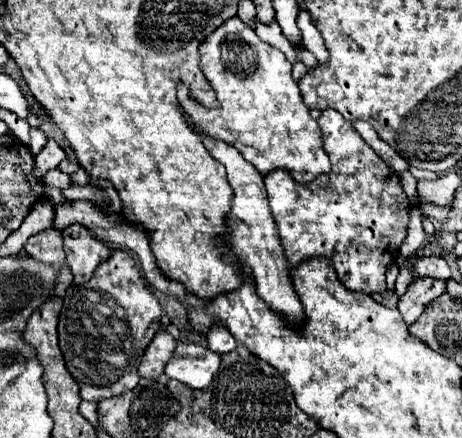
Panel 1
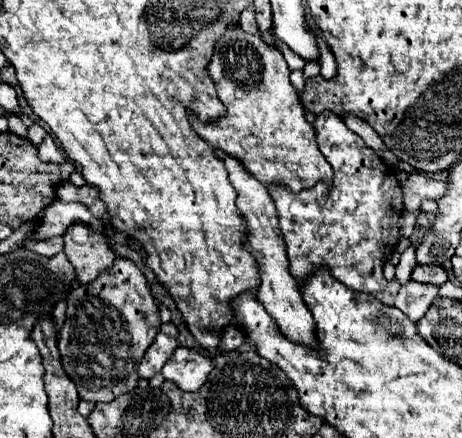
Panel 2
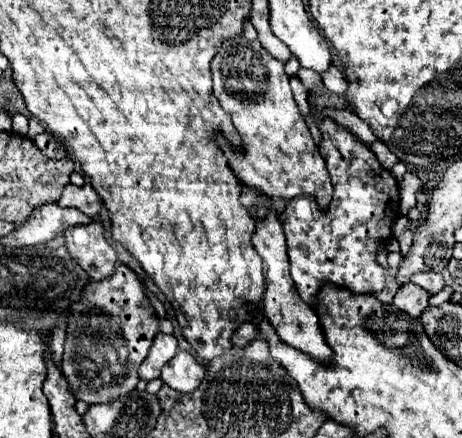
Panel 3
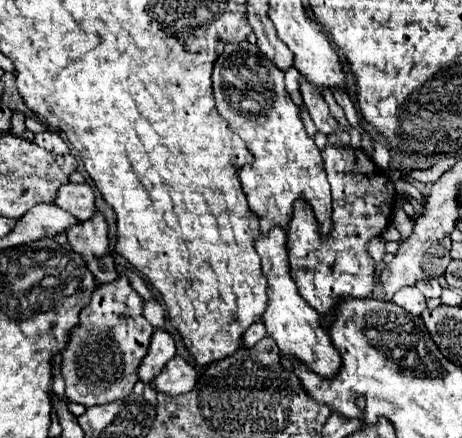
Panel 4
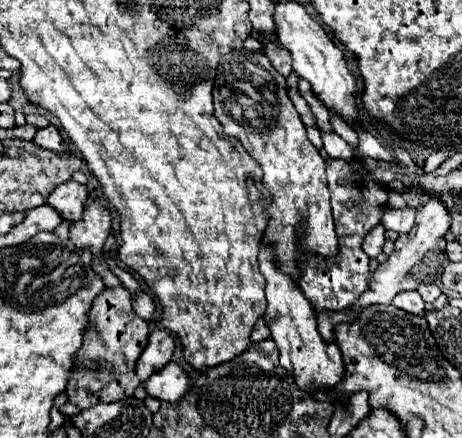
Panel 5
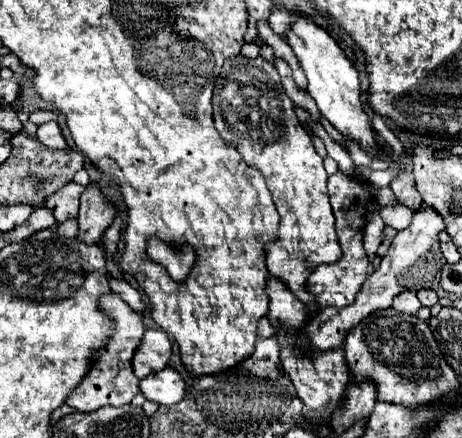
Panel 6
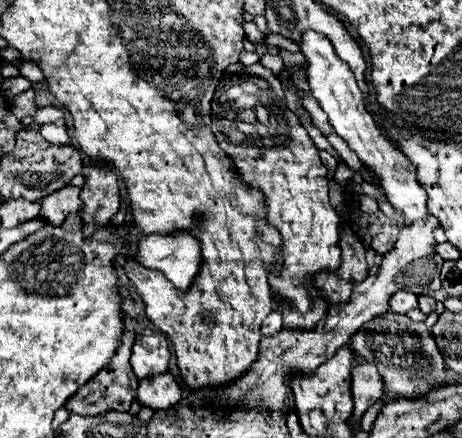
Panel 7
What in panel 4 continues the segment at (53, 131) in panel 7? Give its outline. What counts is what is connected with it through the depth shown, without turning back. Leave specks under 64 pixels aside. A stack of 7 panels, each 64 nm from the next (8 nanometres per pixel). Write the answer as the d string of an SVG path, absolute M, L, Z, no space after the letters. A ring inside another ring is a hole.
M46 130L46 132L40 132L34 136L34 142L40 144L42 148L46 148L48 152L58 152L58 154L66 154L68 152L68 146L66 142L52 130Z

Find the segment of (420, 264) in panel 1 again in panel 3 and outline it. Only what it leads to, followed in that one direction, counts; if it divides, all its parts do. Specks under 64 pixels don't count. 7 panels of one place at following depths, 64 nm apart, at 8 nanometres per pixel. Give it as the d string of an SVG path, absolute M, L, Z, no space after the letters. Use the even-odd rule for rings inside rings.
M432 268L412 274L412 276L410 276L410 282L414 282L414 284L422 286L422 288L424 288L424 290L428 290L430 294L440 292L440 290L442 290L442 286L444 286L444 278L442 278L442 274L440 274L440 272L436 272L436 270L432 270Z

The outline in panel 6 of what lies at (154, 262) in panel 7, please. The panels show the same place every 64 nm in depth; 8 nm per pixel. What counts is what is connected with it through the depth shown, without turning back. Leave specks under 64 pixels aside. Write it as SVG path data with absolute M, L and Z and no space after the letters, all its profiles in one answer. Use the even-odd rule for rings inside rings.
M148 240L148 256L154 262L164 264L174 280L184 280L194 264L192 248L184 246L182 250L176 250L174 246L168 246L160 240Z

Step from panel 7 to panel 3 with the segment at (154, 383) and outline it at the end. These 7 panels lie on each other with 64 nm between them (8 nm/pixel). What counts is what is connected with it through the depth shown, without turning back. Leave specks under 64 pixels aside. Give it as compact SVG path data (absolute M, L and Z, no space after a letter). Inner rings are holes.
M178 350L176 356L164 364L162 368L162 382L178 392L194 392L204 380L204 364L198 362L192 354Z

